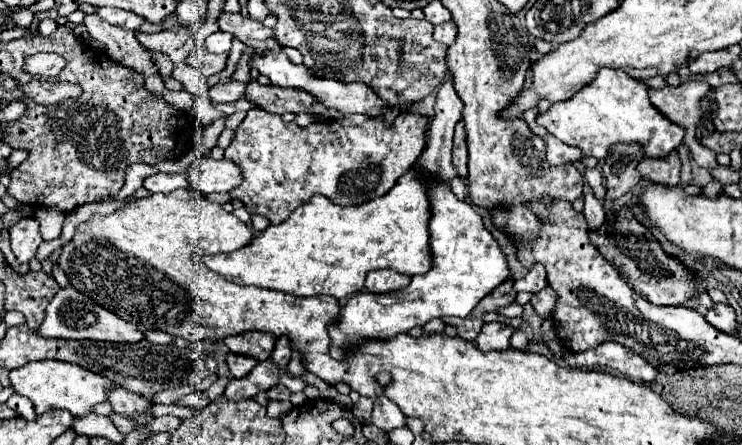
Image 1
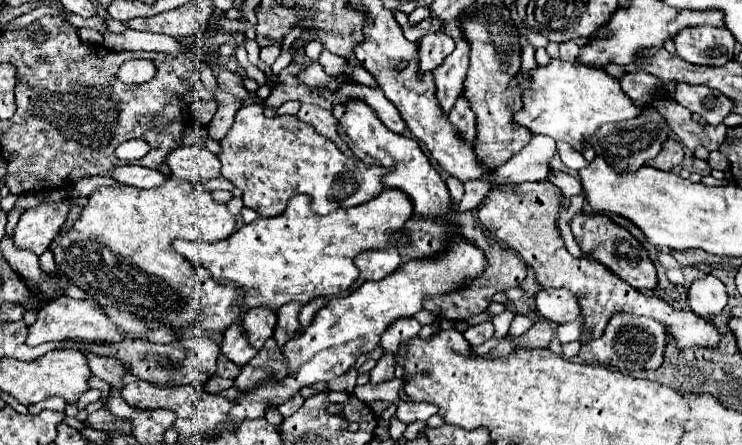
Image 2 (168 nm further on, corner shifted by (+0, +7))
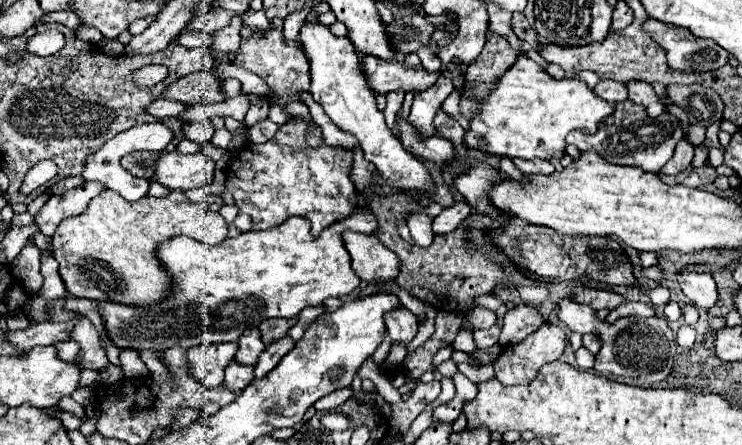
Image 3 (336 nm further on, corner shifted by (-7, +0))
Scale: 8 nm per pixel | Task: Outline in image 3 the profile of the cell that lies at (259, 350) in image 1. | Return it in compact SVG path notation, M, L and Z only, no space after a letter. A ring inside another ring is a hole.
M262 320L260 324L260 332L262 332L262 342L266 346L270 346L272 342L280 340L282 336L286 336L288 328L294 324L296 320Z

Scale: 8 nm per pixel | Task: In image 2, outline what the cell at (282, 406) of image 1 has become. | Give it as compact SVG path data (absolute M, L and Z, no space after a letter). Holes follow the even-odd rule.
M299 395L299 397L293 397L289 403L285 403L285 405L279 407L279 413L281 413L283 417L291 417L291 415L303 405L303 401L305 401L305 398L301 397L301 395Z

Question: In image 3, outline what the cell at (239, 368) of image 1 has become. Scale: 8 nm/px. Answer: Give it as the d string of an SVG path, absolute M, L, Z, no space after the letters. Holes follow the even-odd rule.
M248 328L248 332L244 332L238 340L238 352L236 352L236 362L240 364L248 364L254 366L260 358L260 354L264 352L264 342L260 338L260 330L258 328Z

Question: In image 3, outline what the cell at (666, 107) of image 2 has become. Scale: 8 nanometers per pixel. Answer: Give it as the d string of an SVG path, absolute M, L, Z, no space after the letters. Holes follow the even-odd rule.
M628 82L628 96L630 96L632 102L642 104L648 110L648 116L652 116L652 118L656 118L662 112L666 112L666 106L656 96L656 92L654 92L654 88L650 84L644 84L644 82Z

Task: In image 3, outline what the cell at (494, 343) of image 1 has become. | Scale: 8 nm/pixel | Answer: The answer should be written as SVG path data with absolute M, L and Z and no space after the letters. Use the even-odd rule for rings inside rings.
M488 328L488 330L474 330L474 342L476 342L476 346L480 350L498 344L498 336L500 334L492 334L492 328Z

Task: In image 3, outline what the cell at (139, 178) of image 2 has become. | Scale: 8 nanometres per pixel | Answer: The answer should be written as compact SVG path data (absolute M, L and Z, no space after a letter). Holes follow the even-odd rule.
M152 122L152 124L140 124L140 126L134 126L130 130L124 130L120 132L118 136L114 136L112 140L108 140L104 144L104 148L100 148L94 156L88 158L88 164L82 172L82 178L84 180L94 180L94 182L100 182L104 188L110 188L114 192L118 192L120 196L124 196L126 200L130 202L136 202L140 198L144 198L148 194L148 188L150 188L150 182L144 180L144 178L136 178L132 174L128 174L122 164L120 164L121 157L126 154L133 153L134 151L154 151L163 152L166 146L172 140L172 130L160 122Z

